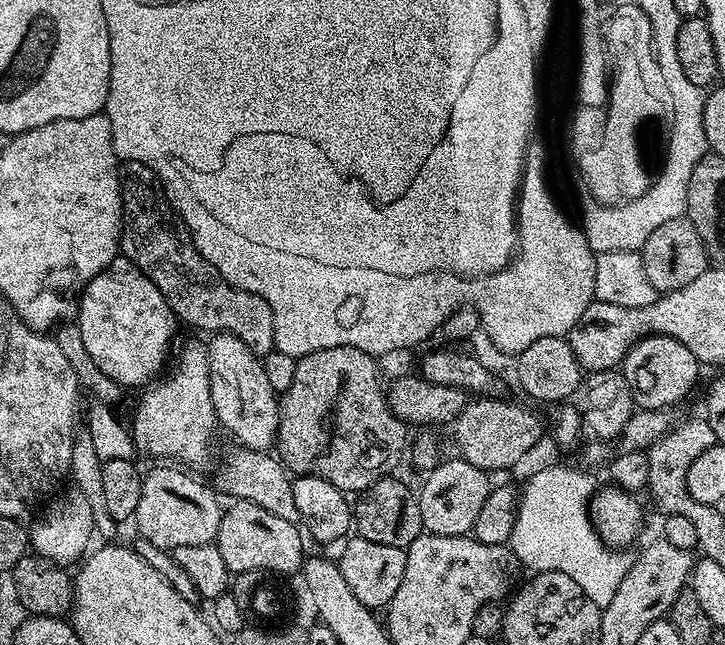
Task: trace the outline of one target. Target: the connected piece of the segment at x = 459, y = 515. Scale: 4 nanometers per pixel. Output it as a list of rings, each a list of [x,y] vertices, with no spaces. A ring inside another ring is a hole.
[[[441,459],[440,463],[423,477],[424,485],[418,488],[424,532],[444,536],[468,536],[472,531],[474,522],[478,522],[478,514],[482,511],[482,505],[486,503],[486,498],[491,494],[494,487],[493,481],[488,481],[488,478],[490,476],[487,471],[472,466],[470,462],[464,459]]]

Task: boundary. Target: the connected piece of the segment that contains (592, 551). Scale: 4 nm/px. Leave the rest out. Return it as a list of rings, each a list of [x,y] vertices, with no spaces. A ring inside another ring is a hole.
[[[552,464],[546,466],[538,471],[536,471],[526,482],[524,488],[521,487],[516,518],[514,522],[514,528],[511,531],[511,538],[509,540],[509,547],[513,551],[515,557],[517,557],[519,563],[526,569],[530,568],[532,572],[556,572],[566,574],[566,578],[574,578],[574,582],[578,582],[578,586],[582,586],[582,594],[586,594],[586,598],[590,598],[590,602],[594,602],[599,609],[604,609],[606,605],[610,602],[610,598],[614,598],[614,592],[618,590],[618,586],[626,574],[630,570],[632,565],[633,557],[631,555],[627,556],[629,553],[624,550],[613,550],[607,544],[604,543],[602,537],[596,532],[596,527],[592,525],[592,514],[590,511],[590,501],[593,496],[596,495],[598,491],[598,483],[588,472],[583,472],[580,468],[567,468],[564,464]]]

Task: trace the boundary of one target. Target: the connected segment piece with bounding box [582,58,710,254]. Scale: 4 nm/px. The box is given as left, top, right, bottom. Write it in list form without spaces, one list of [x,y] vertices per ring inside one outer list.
[[[678,58],[674,64],[664,64],[664,80],[668,80],[668,88],[672,88],[672,100],[676,100],[676,132],[672,132],[672,156],[668,156],[668,168],[664,168],[664,176],[660,176],[660,184],[644,196],[644,200],[636,200],[636,204],[628,204],[628,208],[616,208],[616,212],[600,212],[600,208],[588,208],[582,214],[582,231],[588,239],[592,251],[599,254],[608,251],[639,251],[644,247],[646,238],[658,230],[670,218],[684,216],[688,211],[686,190],[690,182],[690,174],[694,174],[694,166],[703,156],[709,155],[704,129],[704,97],[705,89],[694,86],[690,78],[686,78]]]

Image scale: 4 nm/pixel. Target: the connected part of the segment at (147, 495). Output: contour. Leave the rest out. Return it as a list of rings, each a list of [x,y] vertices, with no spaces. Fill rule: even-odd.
[[[160,467],[164,468],[152,468],[143,473],[142,498],[138,498],[138,510],[134,517],[139,535],[154,542],[154,546],[169,550],[178,546],[213,543],[222,515],[221,497],[202,481],[187,476],[183,467]]]

